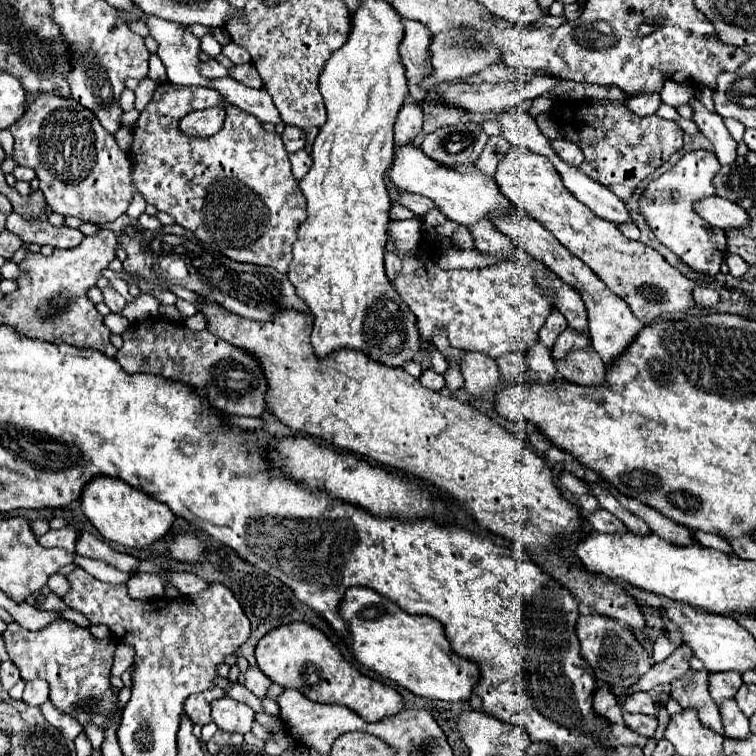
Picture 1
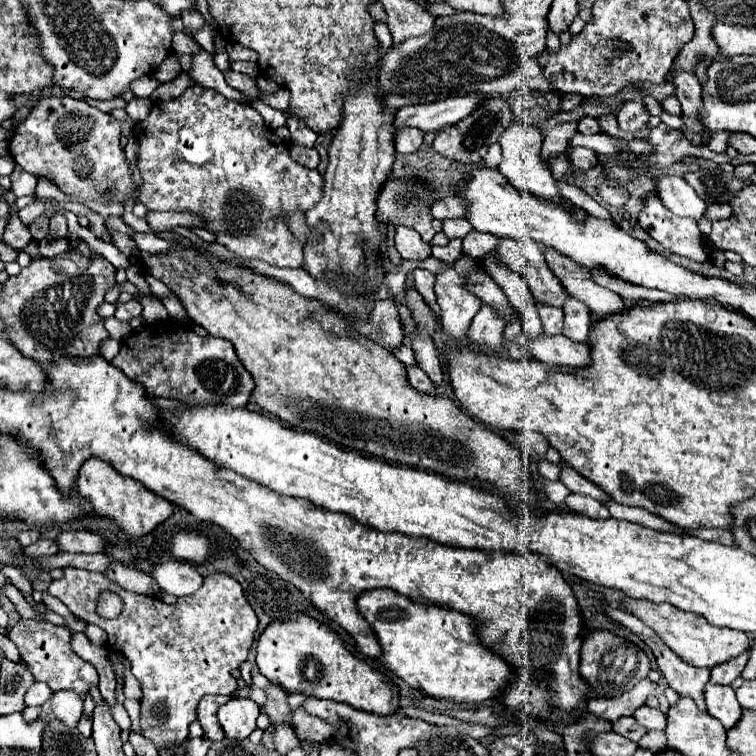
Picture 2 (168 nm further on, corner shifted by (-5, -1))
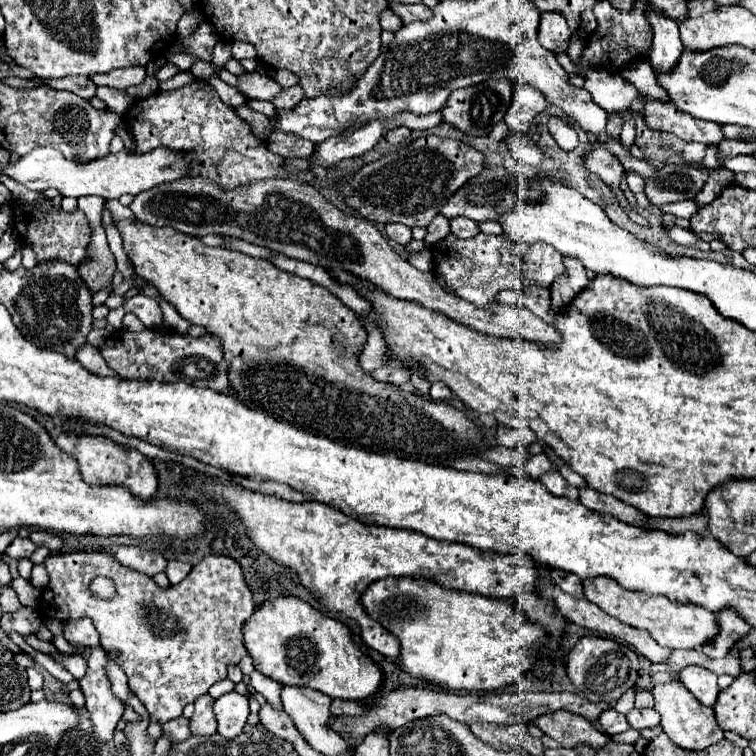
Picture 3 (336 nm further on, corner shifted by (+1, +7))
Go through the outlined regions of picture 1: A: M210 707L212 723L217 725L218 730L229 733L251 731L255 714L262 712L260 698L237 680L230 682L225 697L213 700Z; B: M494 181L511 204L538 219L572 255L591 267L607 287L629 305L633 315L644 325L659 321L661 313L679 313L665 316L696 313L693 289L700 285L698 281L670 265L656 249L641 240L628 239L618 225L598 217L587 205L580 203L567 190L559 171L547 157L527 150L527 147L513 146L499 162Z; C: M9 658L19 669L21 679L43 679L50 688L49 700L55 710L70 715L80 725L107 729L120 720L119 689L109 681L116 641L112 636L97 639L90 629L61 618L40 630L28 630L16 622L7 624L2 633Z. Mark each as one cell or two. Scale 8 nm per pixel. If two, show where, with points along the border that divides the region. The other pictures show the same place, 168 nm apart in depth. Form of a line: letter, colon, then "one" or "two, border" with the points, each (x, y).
A: two, border (226, 693), (228, 696), (248, 704), (256, 712)
B: one
C: one

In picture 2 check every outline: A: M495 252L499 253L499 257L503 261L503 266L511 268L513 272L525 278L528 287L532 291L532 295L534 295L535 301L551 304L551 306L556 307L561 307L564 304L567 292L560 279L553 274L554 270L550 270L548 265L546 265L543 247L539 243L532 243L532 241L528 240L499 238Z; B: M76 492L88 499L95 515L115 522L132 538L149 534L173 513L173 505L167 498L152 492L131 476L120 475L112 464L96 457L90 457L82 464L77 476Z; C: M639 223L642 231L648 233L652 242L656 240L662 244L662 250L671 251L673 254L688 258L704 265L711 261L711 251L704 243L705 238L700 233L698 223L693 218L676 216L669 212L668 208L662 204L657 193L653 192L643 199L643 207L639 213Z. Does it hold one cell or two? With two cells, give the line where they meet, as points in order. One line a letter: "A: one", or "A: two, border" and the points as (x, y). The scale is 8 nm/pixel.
A: one
B: one
C: one

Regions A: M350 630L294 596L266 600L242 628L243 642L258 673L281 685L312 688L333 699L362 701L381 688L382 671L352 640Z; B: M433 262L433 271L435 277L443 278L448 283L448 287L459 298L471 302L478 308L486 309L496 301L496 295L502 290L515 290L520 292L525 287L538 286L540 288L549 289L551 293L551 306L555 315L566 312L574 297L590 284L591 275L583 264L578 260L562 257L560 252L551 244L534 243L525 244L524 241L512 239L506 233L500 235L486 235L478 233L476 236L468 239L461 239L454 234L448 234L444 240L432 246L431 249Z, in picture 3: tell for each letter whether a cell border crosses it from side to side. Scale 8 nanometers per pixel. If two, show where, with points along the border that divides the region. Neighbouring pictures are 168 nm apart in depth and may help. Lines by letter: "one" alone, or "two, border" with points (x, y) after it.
A: one
B: two, border (563, 257), (562, 263), (565, 271), (549, 286), (549, 289)

